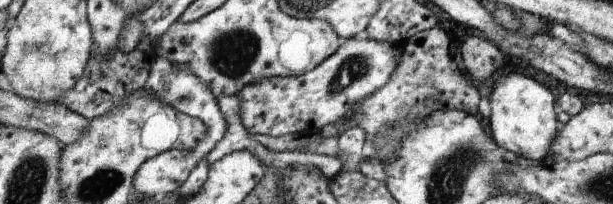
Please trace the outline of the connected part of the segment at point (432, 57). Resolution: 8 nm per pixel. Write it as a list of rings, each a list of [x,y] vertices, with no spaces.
[[[437,26],[433,29],[415,34],[402,46],[402,62],[396,68],[389,82],[361,102],[355,111],[348,116],[352,125],[361,126],[365,132],[377,136],[389,120],[395,120],[395,108],[399,102],[401,116],[421,116],[421,119],[429,117],[433,111],[459,110],[470,113],[480,118],[479,104],[481,94],[479,90],[469,84],[469,80],[458,72],[453,62],[453,51],[449,44],[449,36],[443,28]]]

